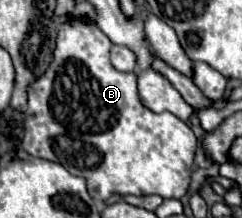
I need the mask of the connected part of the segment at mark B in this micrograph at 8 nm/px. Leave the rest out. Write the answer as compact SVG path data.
M71 17L67 23L59 25L55 59L45 75L29 87L29 101L25 109L25 135L21 139L21 147L33 157L57 161L73 175L85 177L87 189L93 199L105 201L111 195L143 197L149 193L161 193L165 199L171 199L177 193L185 193L189 187L189 169L193 165L193 155L197 147L193 131L173 113L153 113L143 107L137 95L135 73L121 73L113 69L109 61L109 49L111 41L91 21Z

